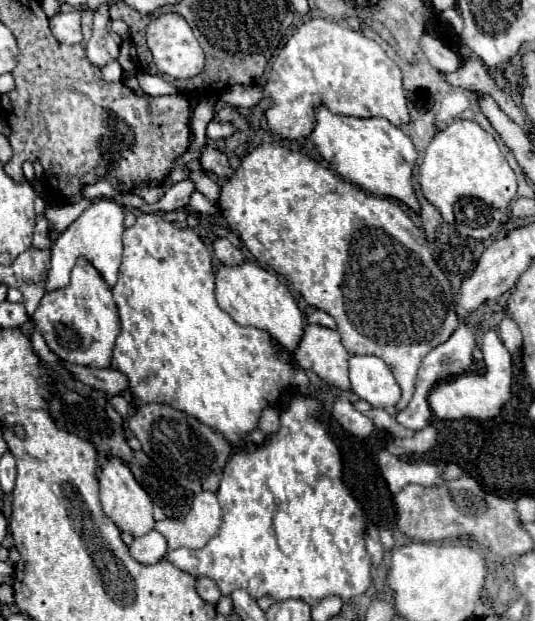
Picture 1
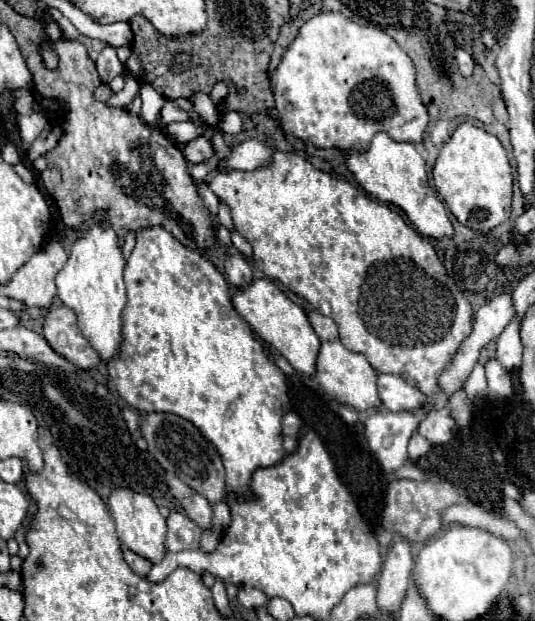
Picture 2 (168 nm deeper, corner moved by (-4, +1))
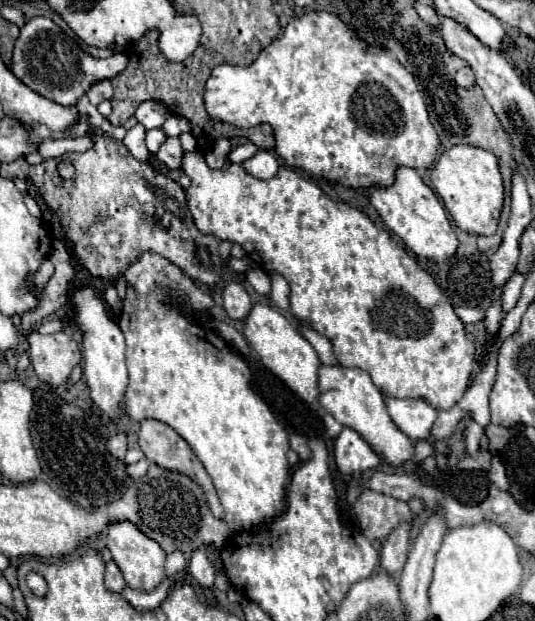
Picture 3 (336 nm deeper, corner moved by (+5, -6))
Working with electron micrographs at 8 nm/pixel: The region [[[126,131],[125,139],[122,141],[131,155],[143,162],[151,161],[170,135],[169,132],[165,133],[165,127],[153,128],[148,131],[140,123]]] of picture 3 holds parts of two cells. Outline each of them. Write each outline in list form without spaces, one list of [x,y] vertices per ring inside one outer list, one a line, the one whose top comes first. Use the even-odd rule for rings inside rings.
[[[137,123],[136,126],[126,131],[125,139],[122,141],[129,149],[129,152],[131,152],[131,155],[143,162],[151,161],[152,156],[146,145],[146,133],[148,130],[145,130],[143,124]]]
[[[153,128],[146,133],[146,145],[147,149],[149,149],[150,155],[154,157],[159,150],[165,140],[167,140],[170,135],[169,132],[165,133],[166,128]]]

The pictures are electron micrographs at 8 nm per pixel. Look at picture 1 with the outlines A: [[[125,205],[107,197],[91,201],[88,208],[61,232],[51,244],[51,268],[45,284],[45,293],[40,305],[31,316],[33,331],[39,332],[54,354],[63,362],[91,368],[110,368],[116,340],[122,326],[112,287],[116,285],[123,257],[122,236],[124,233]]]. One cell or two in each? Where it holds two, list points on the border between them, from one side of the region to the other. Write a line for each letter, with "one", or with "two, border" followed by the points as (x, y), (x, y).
A: two, border (111, 287), (93, 265), (80, 256), (69, 271), (68, 282), (45, 291)

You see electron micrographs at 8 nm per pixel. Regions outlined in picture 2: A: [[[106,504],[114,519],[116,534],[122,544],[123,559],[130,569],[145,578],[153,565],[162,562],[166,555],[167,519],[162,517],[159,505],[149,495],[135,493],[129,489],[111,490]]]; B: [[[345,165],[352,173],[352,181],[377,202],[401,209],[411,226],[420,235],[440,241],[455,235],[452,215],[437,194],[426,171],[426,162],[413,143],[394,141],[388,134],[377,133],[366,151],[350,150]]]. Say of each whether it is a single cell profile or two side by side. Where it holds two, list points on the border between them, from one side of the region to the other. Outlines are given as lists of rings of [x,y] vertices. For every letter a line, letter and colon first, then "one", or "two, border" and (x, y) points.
A: two, border (122, 546), (124, 545), (153, 564)
B: one

